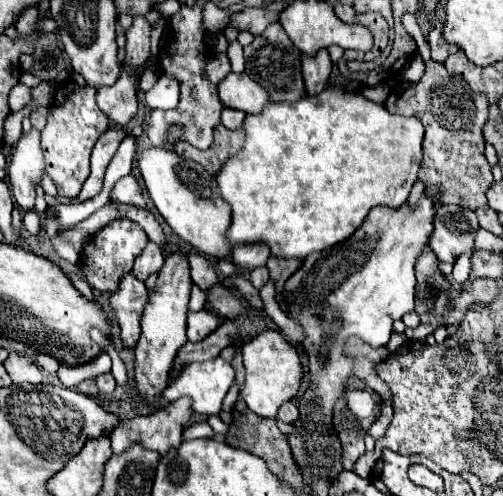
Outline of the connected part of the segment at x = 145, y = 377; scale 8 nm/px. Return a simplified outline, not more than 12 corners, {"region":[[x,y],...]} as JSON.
{"region":[[172,251],[136,343],[136,385],[152,401],[186,343],[192,279]]}

